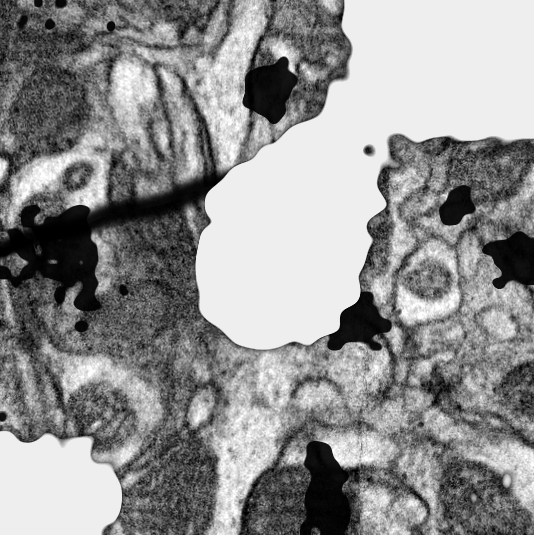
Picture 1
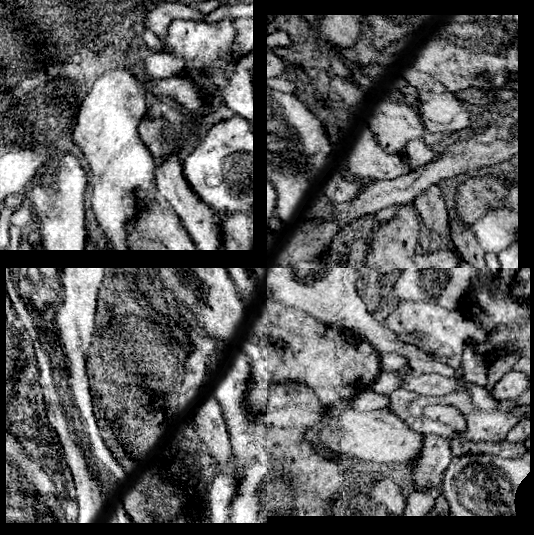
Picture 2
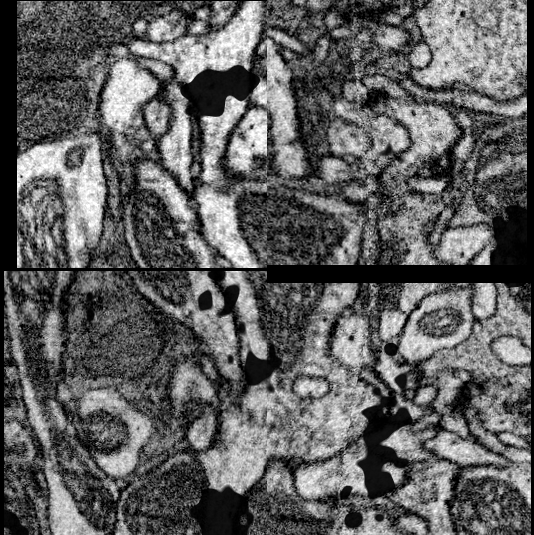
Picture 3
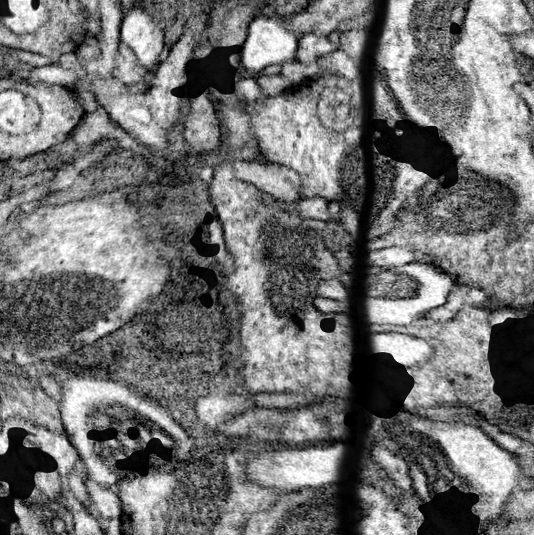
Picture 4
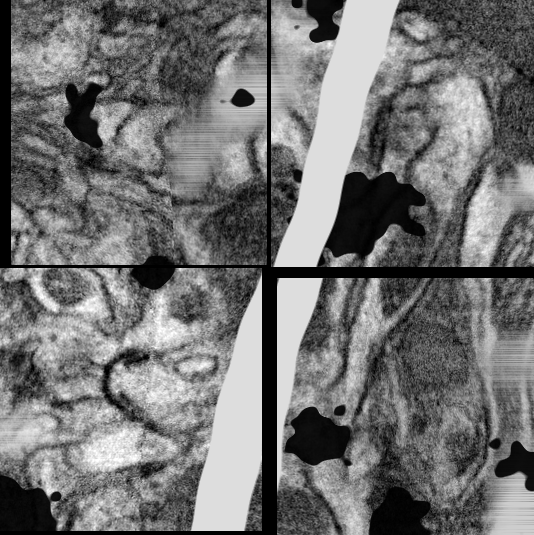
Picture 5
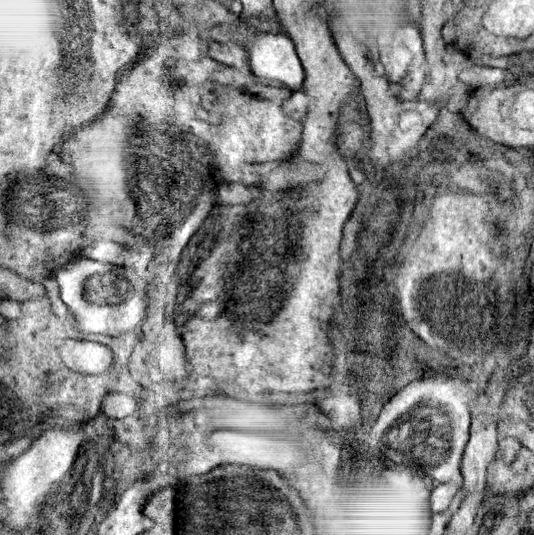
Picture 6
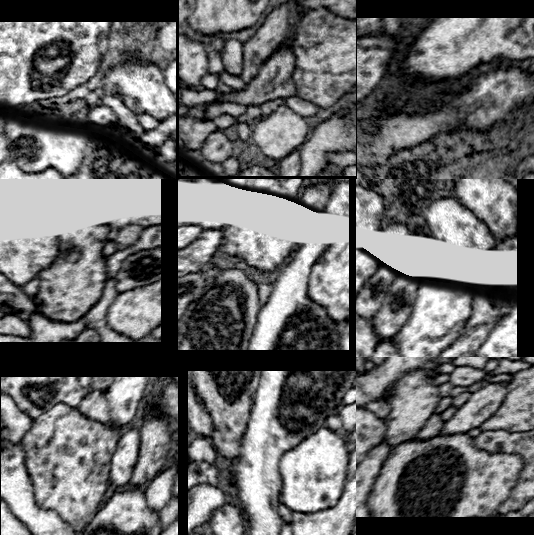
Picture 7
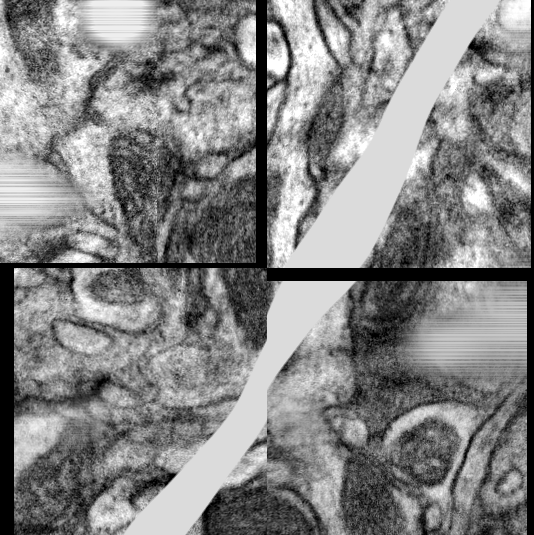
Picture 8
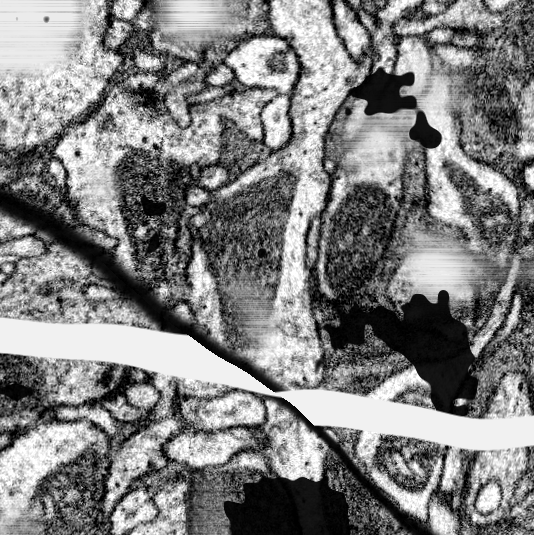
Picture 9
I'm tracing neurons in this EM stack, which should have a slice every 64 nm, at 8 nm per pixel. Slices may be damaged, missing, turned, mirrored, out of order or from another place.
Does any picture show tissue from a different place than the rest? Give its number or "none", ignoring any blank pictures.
7

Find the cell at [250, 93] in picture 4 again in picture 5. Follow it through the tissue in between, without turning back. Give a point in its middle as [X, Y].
[278, 152]

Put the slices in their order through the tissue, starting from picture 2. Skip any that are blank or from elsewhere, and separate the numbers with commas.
2, 5, 3, 1, 9, 8, 6, 4

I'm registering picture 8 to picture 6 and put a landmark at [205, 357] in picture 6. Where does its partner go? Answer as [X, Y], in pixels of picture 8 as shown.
[228, 366]

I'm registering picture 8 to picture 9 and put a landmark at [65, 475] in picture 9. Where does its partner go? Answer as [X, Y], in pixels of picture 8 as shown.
[42, 466]

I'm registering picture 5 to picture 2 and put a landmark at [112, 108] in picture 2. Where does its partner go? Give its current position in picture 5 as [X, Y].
[460, 119]

